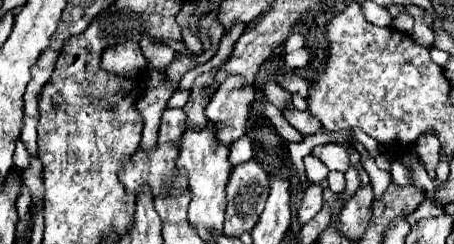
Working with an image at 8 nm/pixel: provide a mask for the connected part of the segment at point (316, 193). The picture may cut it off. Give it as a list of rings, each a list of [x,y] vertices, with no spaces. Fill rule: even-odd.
[[[311,185],[307,191],[305,191],[305,199],[303,199],[303,205],[299,209],[299,215],[297,215],[297,223],[303,227],[305,223],[309,223],[319,211],[321,211],[321,205],[323,205],[323,187],[321,185]]]

